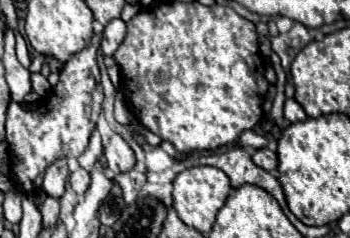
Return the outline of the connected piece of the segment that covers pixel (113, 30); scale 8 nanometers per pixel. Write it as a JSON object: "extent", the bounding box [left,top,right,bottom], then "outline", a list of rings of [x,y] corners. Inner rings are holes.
{"extent":[101,18,125,56],"outline":[[[113,18],[107,22],[103,30],[103,40],[101,40],[101,52],[105,56],[113,56],[113,52],[119,48],[119,44],[125,38],[125,22],[121,18]]]}

